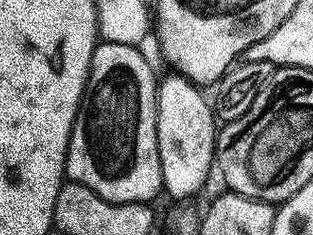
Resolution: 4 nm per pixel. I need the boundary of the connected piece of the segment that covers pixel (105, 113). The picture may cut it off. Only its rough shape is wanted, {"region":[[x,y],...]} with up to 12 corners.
{"region":[[100,44],[66,176],[114,205],[164,192],[159,86]]}

